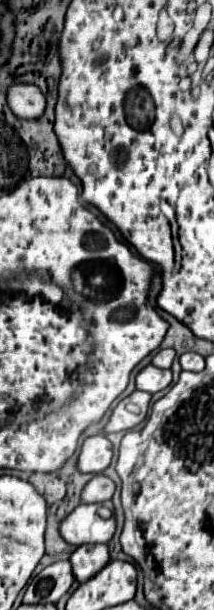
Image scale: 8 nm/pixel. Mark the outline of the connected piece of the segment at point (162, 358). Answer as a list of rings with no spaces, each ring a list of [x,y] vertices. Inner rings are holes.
[[[171,348],[159,350],[159,352],[153,356],[151,364],[153,364],[153,366],[159,366],[159,368],[171,368],[173,358],[175,358],[175,350],[171,350]]]

